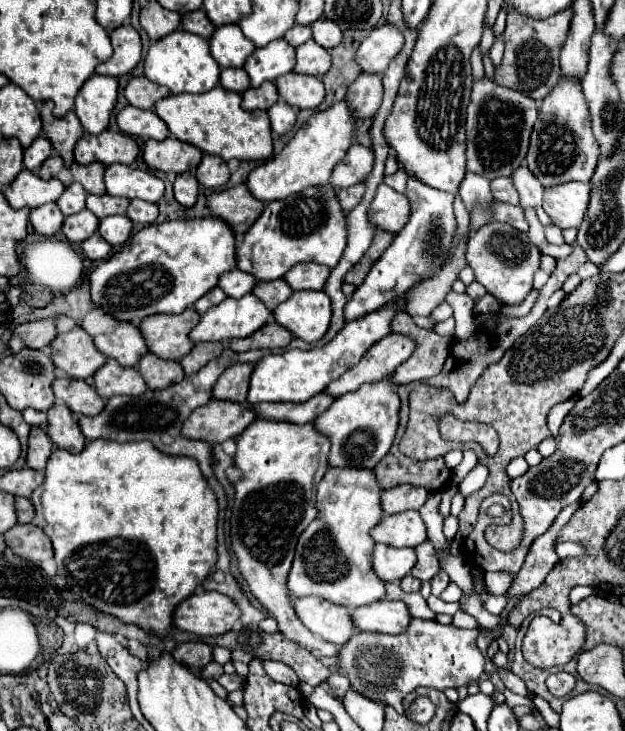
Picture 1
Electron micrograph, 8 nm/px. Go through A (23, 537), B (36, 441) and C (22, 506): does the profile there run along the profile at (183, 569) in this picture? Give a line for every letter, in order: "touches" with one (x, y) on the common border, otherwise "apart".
A: touches (47, 536)
B: touches (47, 459)
C: touches (34, 509)

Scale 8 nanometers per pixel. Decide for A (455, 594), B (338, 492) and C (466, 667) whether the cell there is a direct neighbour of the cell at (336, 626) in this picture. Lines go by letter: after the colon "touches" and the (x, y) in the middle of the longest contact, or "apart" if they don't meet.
A: apart
B: touches (326, 600)
C: touches (350, 638)

